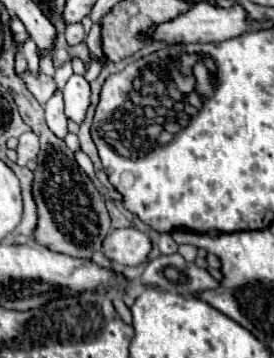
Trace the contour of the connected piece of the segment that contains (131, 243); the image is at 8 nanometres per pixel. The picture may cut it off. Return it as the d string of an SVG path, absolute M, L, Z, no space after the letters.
M137 228L113 230L103 244L105 256L121 266L139 266L147 262L151 248L151 238Z

